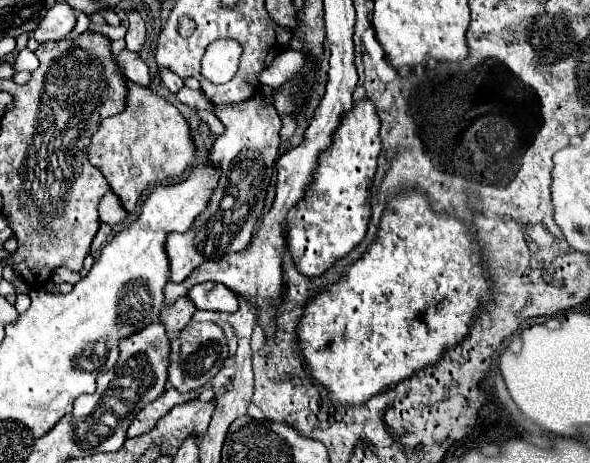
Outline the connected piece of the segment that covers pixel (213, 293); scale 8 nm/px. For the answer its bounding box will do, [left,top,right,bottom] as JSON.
[187,282,237,314]

